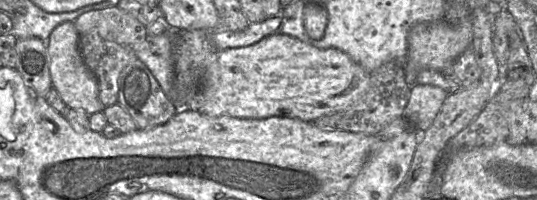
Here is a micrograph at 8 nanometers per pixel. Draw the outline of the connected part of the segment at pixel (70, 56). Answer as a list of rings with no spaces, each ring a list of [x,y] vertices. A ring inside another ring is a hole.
[[[64,22],[58,25],[46,41],[46,47],[49,55],[52,86],[57,90],[64,103],[69,108],[84,111],[89,116],[103,112],[105,107],[99,99],[98,82],[84,64],[74,22]]]

